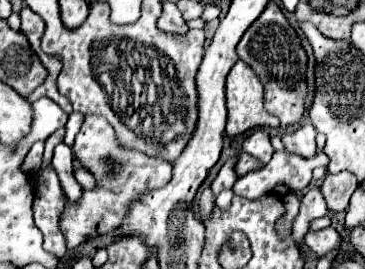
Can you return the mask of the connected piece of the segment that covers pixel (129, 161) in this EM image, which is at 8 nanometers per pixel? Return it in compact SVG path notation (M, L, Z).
M85 116L71 150L75 158L83 164L83 168L93 174L95 188L83 190L77 202L65 200L59 230L67 242L67 250L75 250L95 236L113 232L115 226L119 226L119 222L123 220L123 214L127 212L127 202L131 202L131 198L137 198L149 188L165 186L171 180L169 160L165 160L163 156L147 156L137 150L123 148L117 140L115 130L103 116Z

